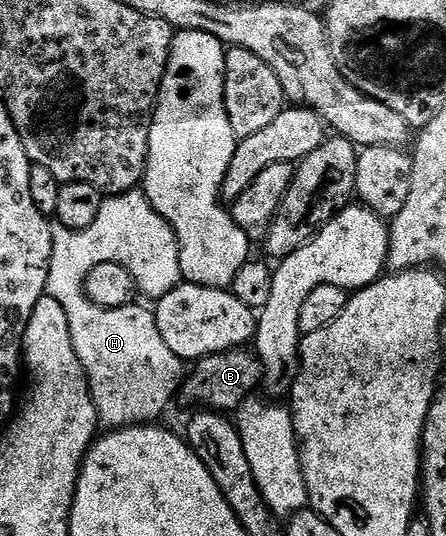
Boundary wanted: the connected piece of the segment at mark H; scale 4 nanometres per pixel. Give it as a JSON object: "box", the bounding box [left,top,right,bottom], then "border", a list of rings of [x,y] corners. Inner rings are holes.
{"box":[45,190,187,430],"border":[[[134,190],[102,199],[99,218],[95,218],[95,222],[91,222],[87,230],[67,230],[67,226],[59,223],[54,223],[52,230],[53,245],[45,290],[51,298],[55,298],[55,302],[59,302],[59,306],[63,306],[67,314],[67,326],[71,326],[71,342],[75,346],[75,354],[79,354],[79,362],[85,368],[98,421],[109,430],[136,428],[138,424],[160,421],[159,418],[168,410],[169,403],[178,399],[187,375],[186,361],[179,359],[167,347],[167,342],[163,342],[156,315],[150,309],[148,312],[147,309],[140,308],[140,303],[137,302],[126,304],[124,308],[100,308],[86,296],[85,283],[95,266],[103,262],[115,262],[122,264],[131,273],[142,295],[145,293],[153,302],[161,300],[183,280],[179,262],[181,245],[177,242],[173,227],[154,210],[144,191]]]}

